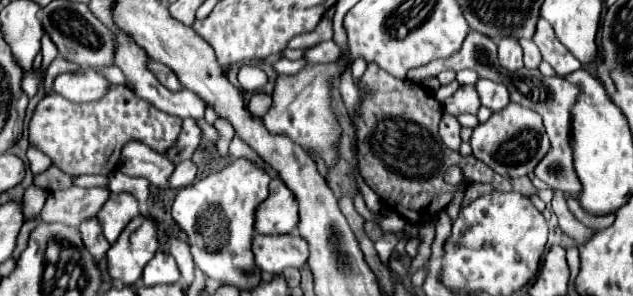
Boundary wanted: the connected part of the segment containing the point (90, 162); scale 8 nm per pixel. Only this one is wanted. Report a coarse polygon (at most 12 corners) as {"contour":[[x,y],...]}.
{"contour":[[127,86],[47,94],[31,146],[73,176],[109,176],[123,144],[175,148],[181,118]]}

